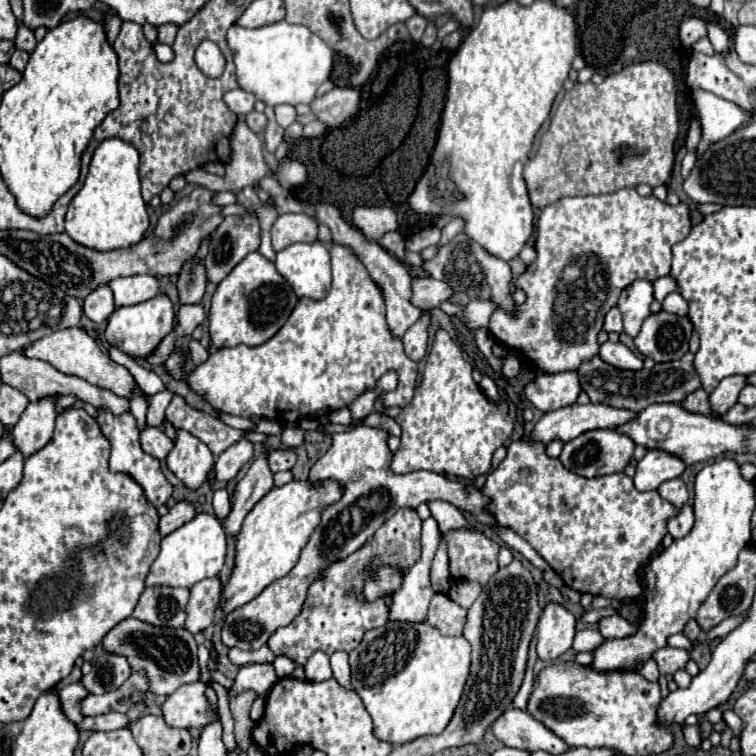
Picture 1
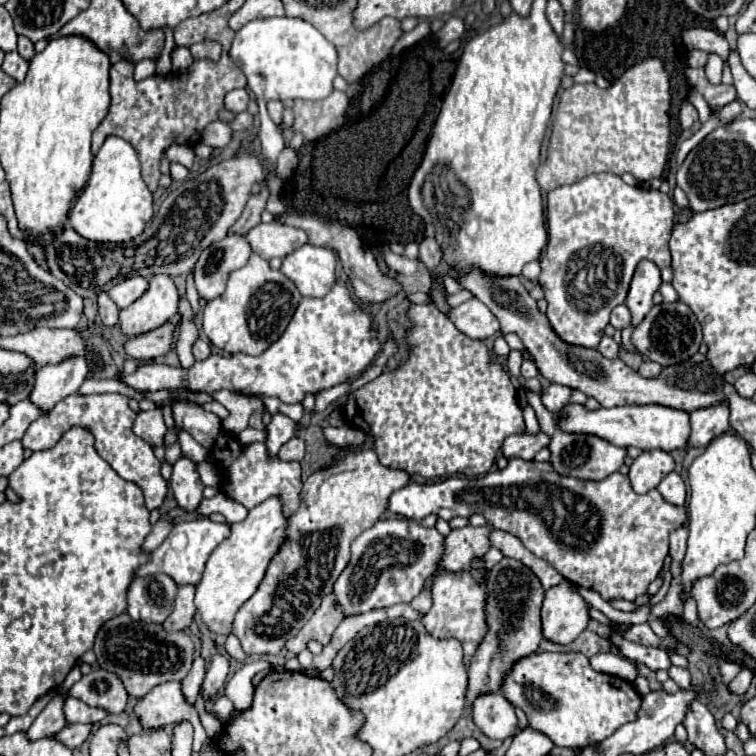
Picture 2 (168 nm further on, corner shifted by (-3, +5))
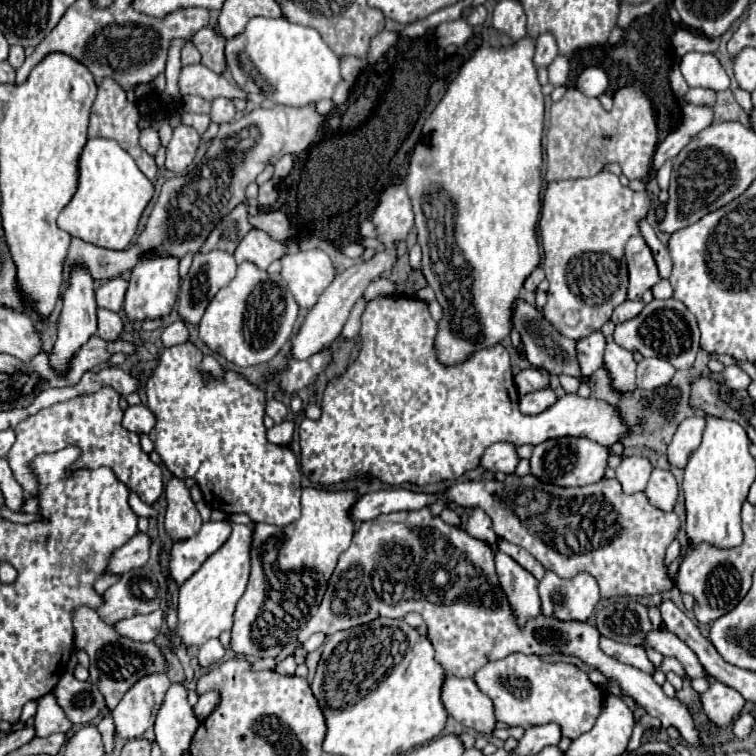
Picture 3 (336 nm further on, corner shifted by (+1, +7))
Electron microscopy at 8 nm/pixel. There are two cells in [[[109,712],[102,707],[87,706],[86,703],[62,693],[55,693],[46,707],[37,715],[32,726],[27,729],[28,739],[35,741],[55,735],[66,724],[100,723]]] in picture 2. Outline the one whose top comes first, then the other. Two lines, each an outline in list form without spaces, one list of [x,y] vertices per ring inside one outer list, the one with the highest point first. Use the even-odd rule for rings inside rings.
[[[55,693],[46,707],[37,715],[32,726],[27,729],[28,739],[35,741],[55,735],[67,724],[63,708],[68,695]]]
[[[68,696],[68,699],[66,699],[63,711],[66,716],[67,724],[97,724],[109,714],[109,712],[107,710],[103,710],[102,707],[87,706],[87,704],[80,701],[80,699],[76,699],[71,696]]]

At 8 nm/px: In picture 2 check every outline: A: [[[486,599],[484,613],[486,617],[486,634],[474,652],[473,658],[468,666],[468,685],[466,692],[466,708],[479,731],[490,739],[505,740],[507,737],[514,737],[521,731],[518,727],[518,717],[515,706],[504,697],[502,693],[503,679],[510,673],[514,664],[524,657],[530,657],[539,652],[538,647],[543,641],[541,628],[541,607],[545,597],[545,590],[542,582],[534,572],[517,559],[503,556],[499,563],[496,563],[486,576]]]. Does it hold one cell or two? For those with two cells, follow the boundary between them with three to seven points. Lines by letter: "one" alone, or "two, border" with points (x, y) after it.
A: two, border (501, 692), (487, 691), (481, 694), (473, 702), (469, 711)

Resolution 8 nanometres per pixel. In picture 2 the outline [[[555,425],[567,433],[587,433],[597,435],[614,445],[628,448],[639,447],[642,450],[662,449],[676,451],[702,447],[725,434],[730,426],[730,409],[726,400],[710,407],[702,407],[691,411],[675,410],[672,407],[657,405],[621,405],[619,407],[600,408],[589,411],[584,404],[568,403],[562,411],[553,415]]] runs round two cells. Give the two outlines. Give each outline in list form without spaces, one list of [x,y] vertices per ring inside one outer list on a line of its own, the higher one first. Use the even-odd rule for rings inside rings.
[[[726,400],[690,412],[690,446],[699,448],[725,434],[730,426],[730,409]]]
[[[568,403],[562,411],[553,415],[555,425],[567,433],[587,433],[597,435],[614,445],[628,448],[639,447],[642,450],[662,449],[676,451],[690,449],[691,423],[687,411],[675,410],[672,407],[657,405],[621,405],[619,407],[600,408],[589,411],[584,404]]]

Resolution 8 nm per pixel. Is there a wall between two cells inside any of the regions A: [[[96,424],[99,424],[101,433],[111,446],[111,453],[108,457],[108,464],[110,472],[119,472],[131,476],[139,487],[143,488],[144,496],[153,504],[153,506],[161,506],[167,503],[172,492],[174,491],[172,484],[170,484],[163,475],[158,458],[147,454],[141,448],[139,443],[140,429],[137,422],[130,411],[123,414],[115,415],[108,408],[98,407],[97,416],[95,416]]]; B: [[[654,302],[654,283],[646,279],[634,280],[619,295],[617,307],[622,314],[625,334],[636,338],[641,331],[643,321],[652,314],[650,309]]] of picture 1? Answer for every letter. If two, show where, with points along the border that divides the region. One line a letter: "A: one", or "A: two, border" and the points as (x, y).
A: one
B: one

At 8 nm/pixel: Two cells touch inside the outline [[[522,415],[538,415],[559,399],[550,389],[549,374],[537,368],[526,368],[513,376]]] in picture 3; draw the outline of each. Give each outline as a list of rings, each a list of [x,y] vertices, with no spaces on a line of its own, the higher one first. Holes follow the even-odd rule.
[[[533,367],[520,371],[516,376],[513,376],[513,379],[517,387],[516,392],[521,396],[550,388],[549,374]]]
[[[550,388],[541,389],[524,396],[518,395],[519,411],[522,415],[538,415],[538,413],[549,409],[550,405],[554,405],[559,399],[556,396]]]

